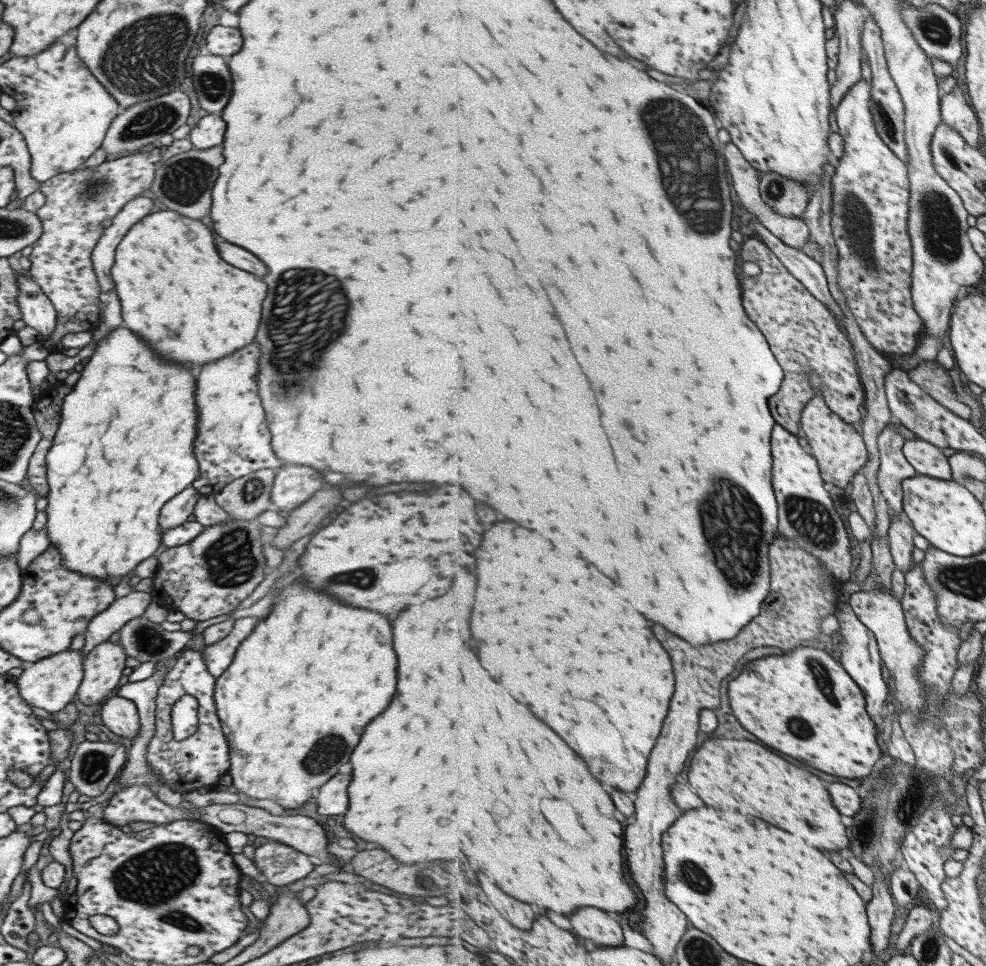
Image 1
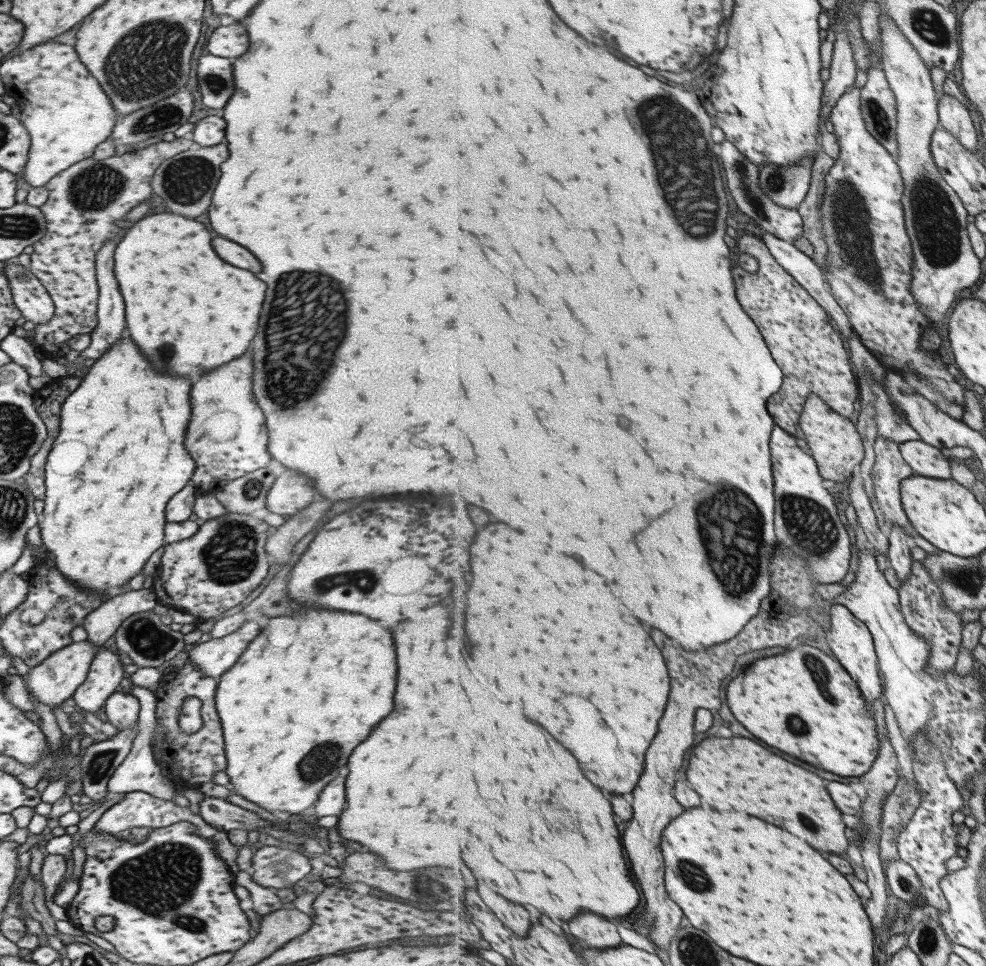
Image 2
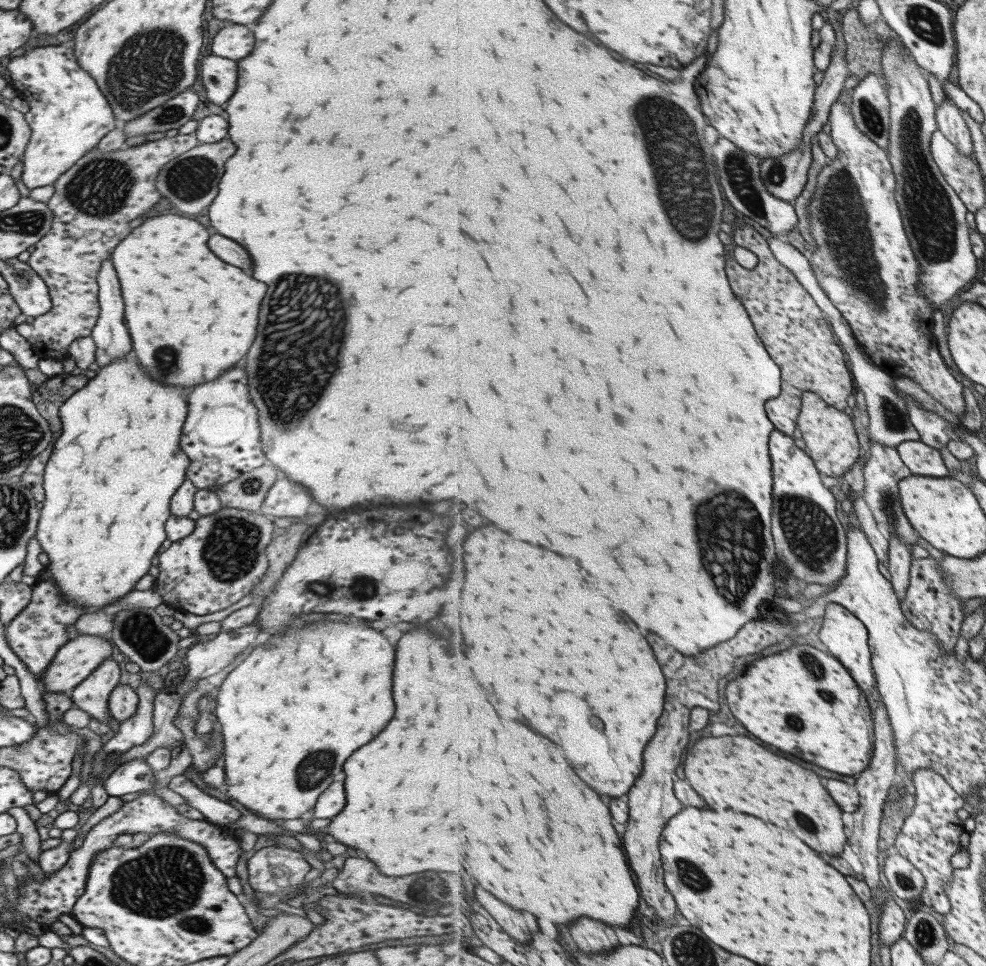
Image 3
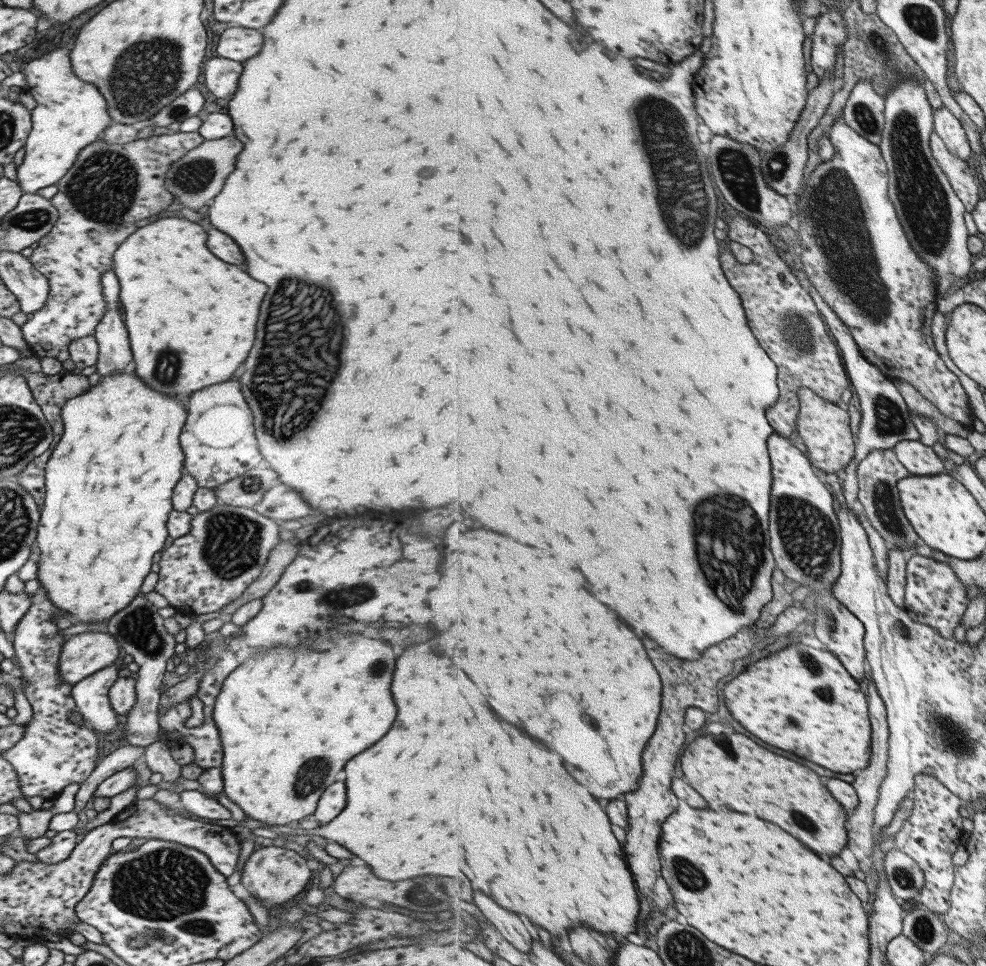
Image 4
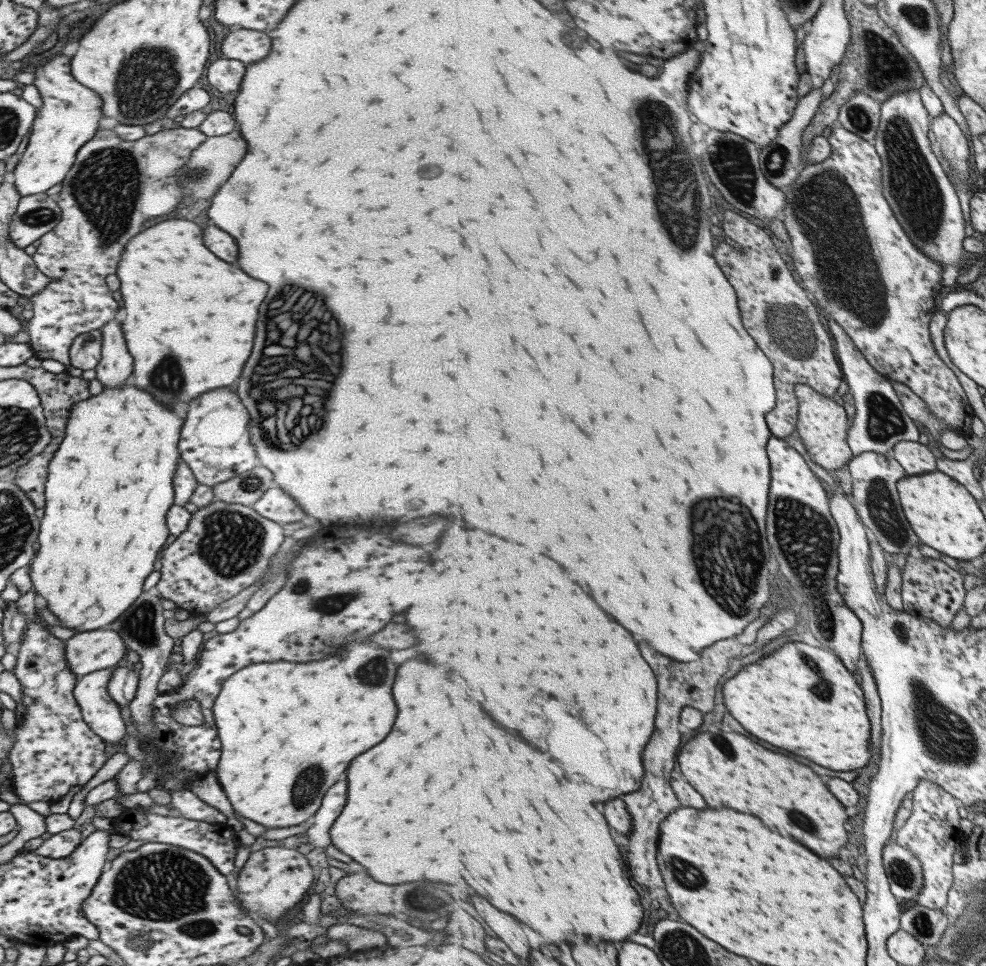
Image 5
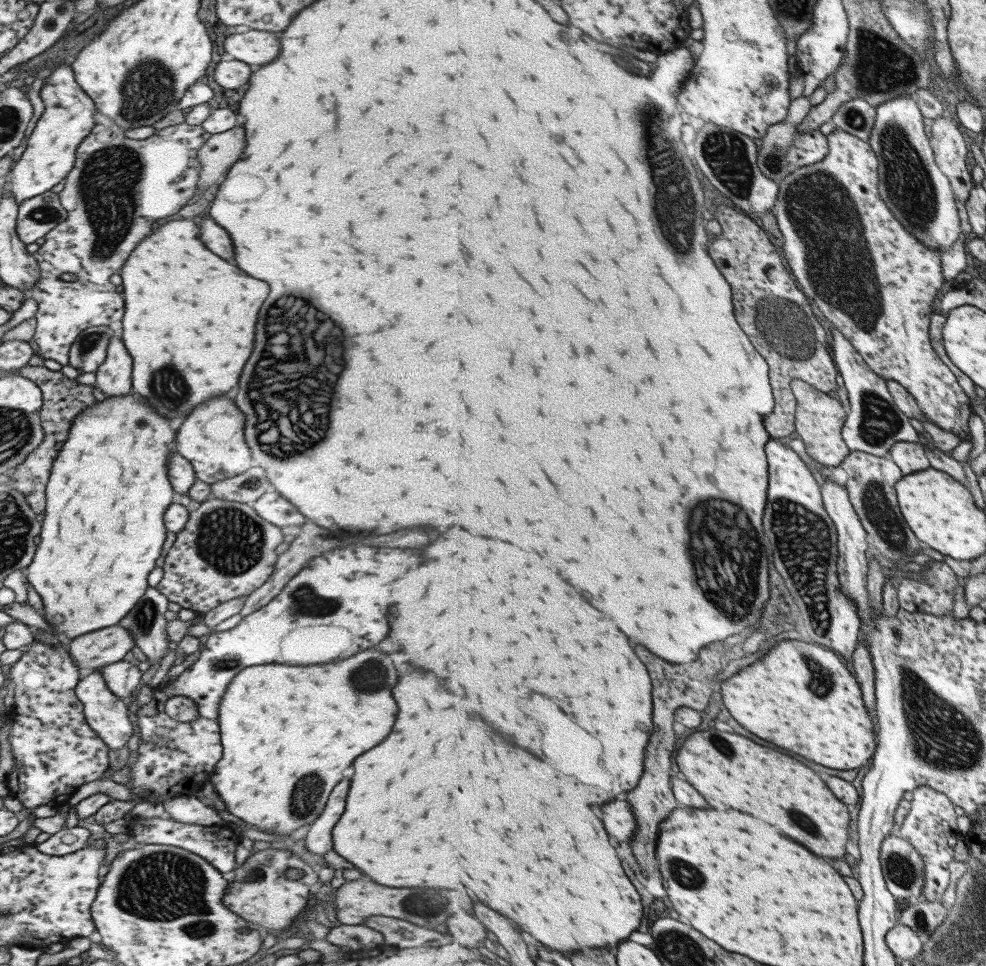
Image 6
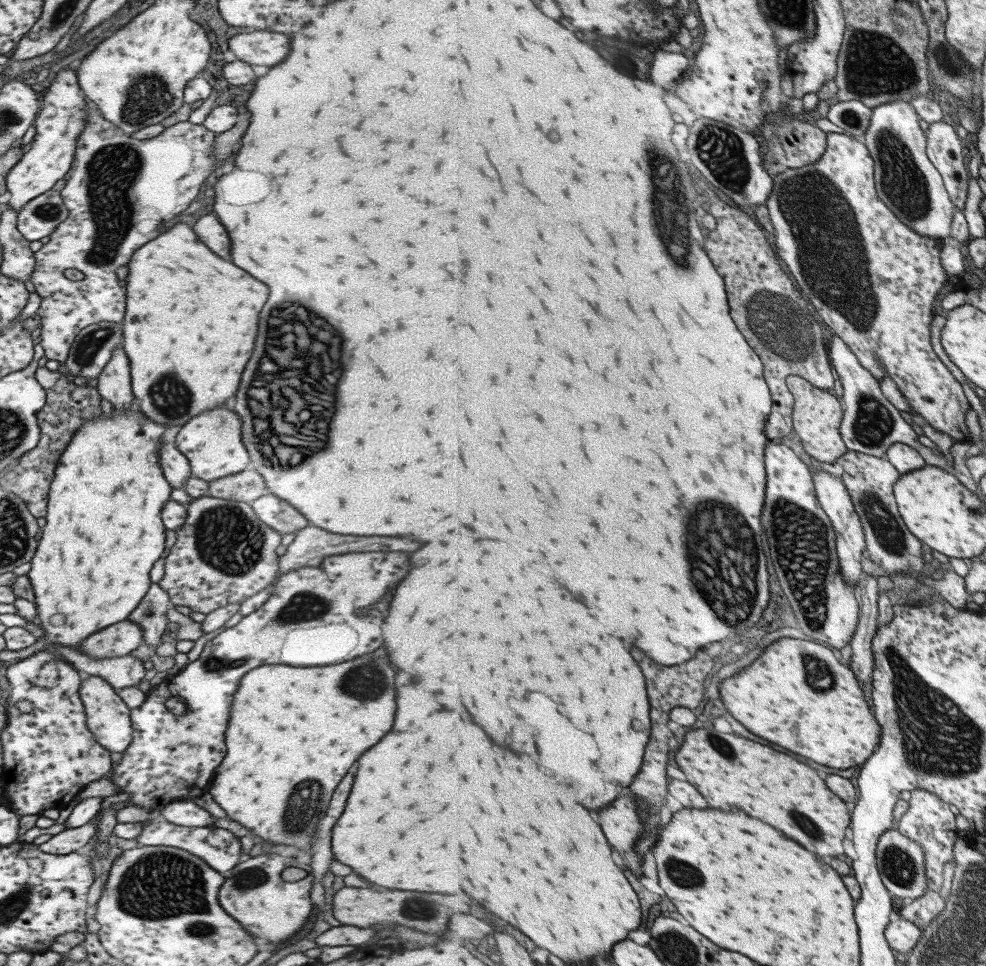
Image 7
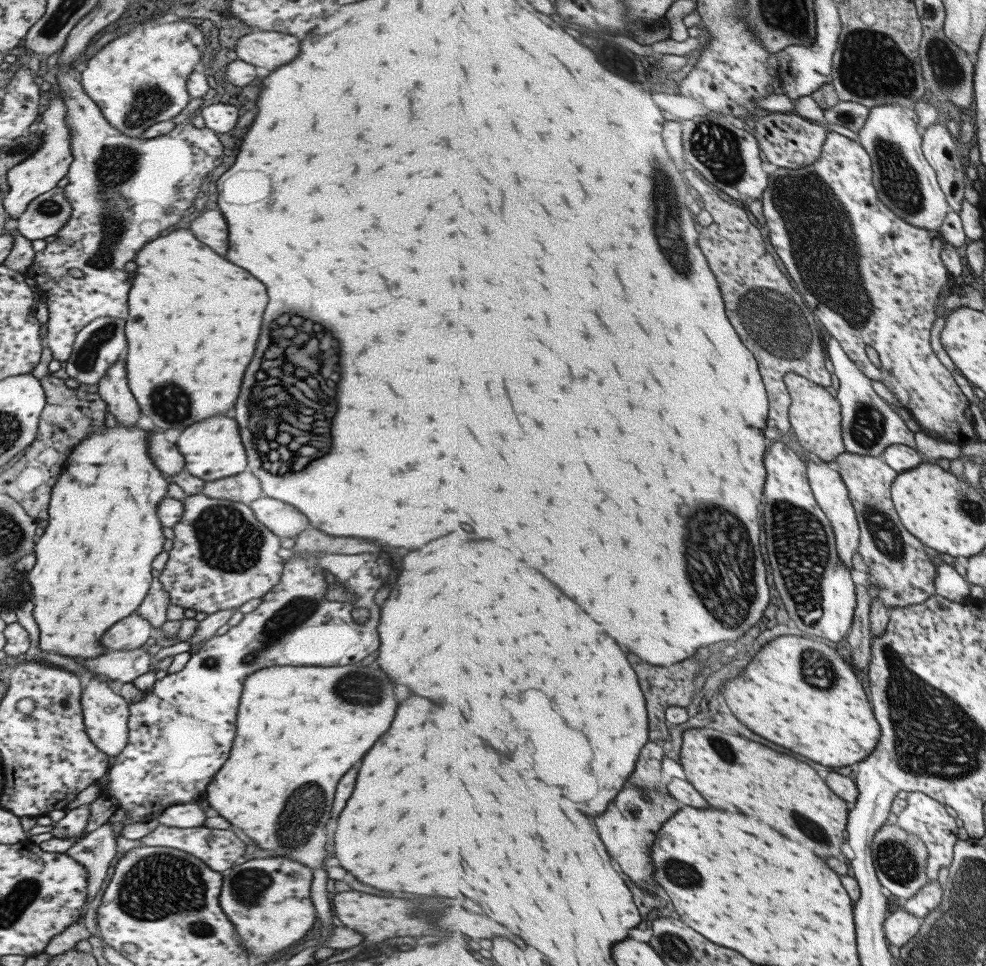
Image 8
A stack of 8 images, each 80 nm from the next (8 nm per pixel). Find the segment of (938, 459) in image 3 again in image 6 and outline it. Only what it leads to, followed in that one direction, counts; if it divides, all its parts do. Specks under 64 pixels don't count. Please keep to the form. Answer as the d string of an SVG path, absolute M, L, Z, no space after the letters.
M895 443L889 455L902 468L904 475L925 471L934 466L933 458L921 443Z

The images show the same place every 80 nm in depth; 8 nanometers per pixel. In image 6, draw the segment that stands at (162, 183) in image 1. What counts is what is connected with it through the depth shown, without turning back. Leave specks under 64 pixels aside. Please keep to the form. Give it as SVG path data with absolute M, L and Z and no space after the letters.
M241 121L220 134L209 135L196 150L198 160L197 190L207 190L211 184L223 182L223 176L229 166L239 158L245 148Z

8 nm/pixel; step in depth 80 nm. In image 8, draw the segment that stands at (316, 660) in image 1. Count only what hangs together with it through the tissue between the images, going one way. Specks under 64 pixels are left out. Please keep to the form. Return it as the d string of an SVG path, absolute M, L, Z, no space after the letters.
M357 662L347 666L321 668L260 668L259 672L252 672L245 677L242 688L238 698L239 706L236 708L237 722L229 752L231 756L209 781L203 798L211 808L217 810L221 818L239 828L257 848L274 852L295 848L295 856L282 853L282 857L299 862L311 870L321 868L321 862L325 862L325 856L328 855L323 850L326 837L321 830L329 818L333 790L337 780L389 728L395 712L391 682L375 662L369 666Z

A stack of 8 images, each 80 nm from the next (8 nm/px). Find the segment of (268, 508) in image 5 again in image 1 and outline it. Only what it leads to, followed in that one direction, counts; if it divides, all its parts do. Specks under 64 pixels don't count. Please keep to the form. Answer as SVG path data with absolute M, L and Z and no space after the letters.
M282 464L277 468L270 488L271 508L277 512L289 512L323 488L321 476L313 469L292 464Z

